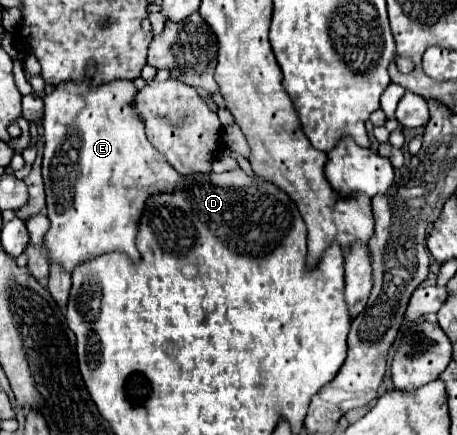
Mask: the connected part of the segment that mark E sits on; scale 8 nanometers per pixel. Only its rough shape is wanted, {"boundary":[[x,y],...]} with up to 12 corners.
{"boundary":[[131,80],[45,96],[49,258],[133,262],[145,200],[183,178]]}

